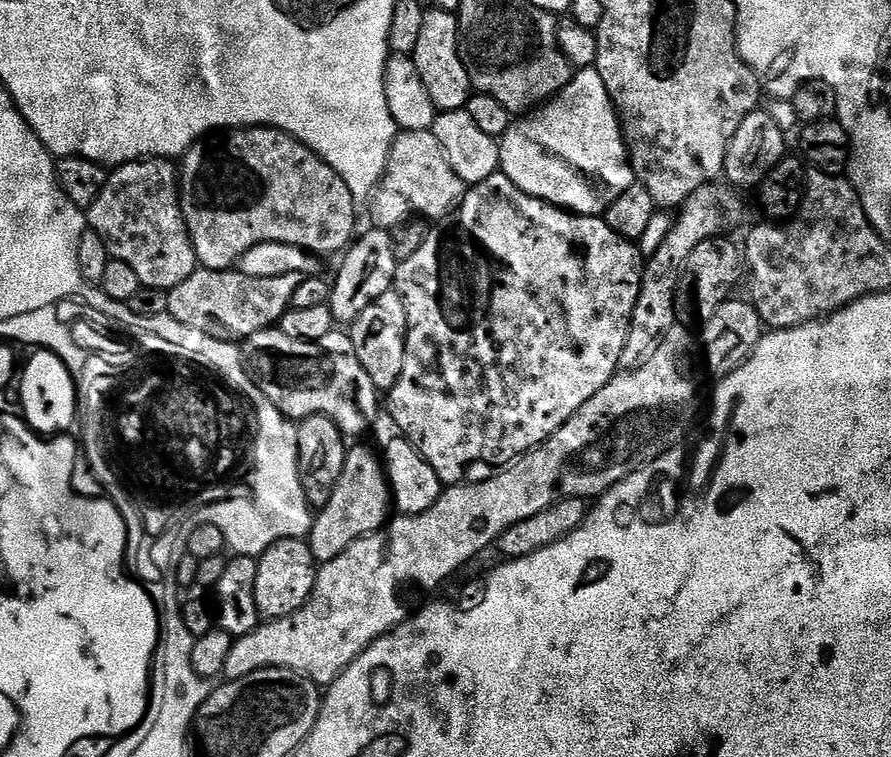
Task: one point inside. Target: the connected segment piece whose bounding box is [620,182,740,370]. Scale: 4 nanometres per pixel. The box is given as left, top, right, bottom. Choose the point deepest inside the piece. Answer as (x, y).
(708, 212)

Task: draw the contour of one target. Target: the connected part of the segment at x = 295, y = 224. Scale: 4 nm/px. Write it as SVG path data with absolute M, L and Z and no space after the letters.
M233 128L223 134L216 134L203 142L193 144L179 161L178 179L180 181L180 209L184 215L186 230L190 234L190 242L194 246L197 265L200 268L209 268L219 272L235 269L239 265L242 254L246 254L246 250L250 250L262 242L282 242L304 248L313 254L325 254L324 252L330 251L331 248L341 247L340 249L343 249L349 243L348 204L350 205L350 197L346 182L342 182L342 178L338 178L338 174L323 158L315 156L300 140L294 139L290 134L277 128Z

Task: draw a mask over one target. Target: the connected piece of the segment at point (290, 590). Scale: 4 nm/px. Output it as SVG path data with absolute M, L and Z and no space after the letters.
M307 539L276 540L258 557L258 578L254 578L254 602L265 621L281 620L306 606L314 590L318 565Z

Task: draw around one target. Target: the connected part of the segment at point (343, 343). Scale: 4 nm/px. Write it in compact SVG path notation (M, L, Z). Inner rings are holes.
M279 327L267 328L258 334L250 334L240 344L240 353L244 359L244 368L248 375L274 402L283 416L293 422L299 422L311 416L325 416L338 426L345 437L360 436L376 420L376 407L381 407L382 396L376 391L374 382L370 382L370 374L362 370L362 362L354 354L354 342L351 335L344 330L333 330L326 338L318 338L318 342L298 342L298 338L289 338L282 334Z

